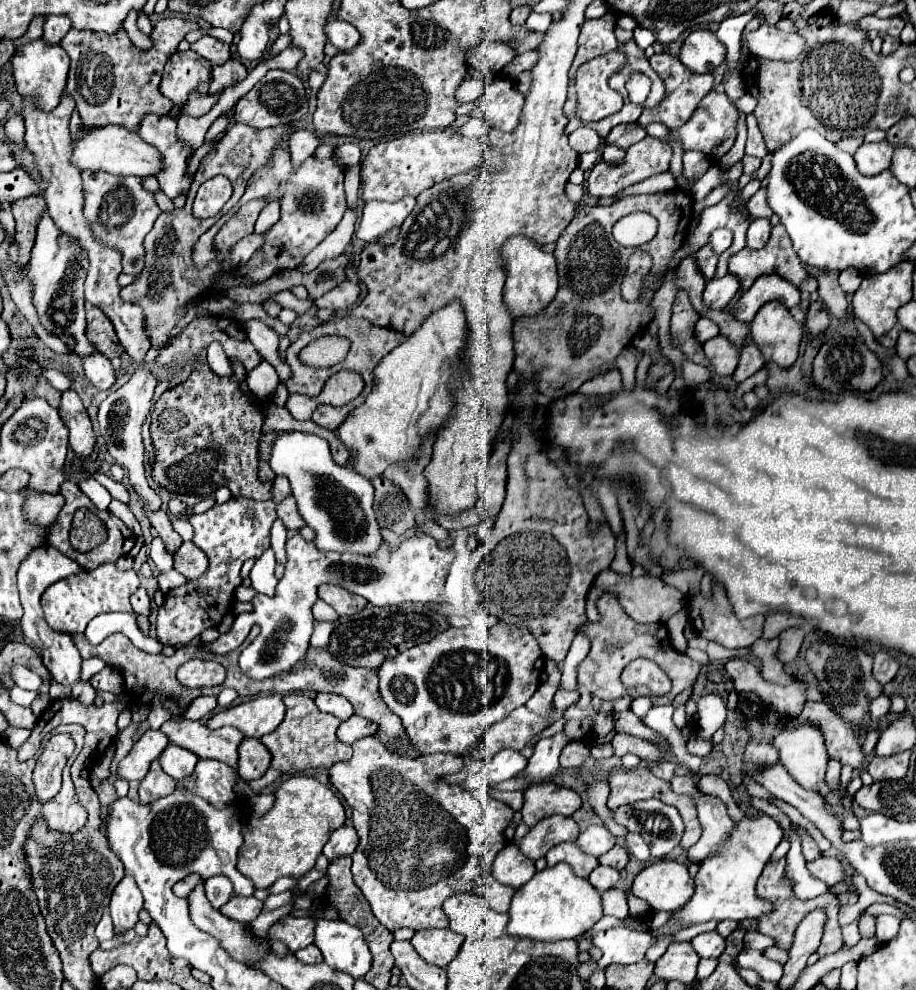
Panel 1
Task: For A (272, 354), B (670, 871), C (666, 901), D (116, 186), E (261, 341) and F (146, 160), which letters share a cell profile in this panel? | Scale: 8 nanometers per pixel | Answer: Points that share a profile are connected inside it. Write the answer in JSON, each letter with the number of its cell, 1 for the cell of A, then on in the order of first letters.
{"A":1,"B":2,"C":2,"D":3,"E":1,"F":4}

